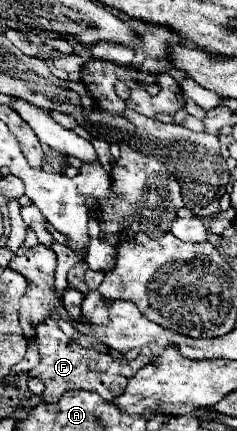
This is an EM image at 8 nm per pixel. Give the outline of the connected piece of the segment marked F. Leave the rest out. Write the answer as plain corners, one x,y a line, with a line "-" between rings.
45,320
43,324
39,324
35,334
35,344
39,348
41,364
33,368
29,376
37,376
45,384
45,390
43,390
45,402
59,400
61,394
65,394
67,390
97,392
101,398
111,402
115,396
123,392
123,386
129,380
127,374
135,374
139,368
143,368
145,364
153,360
151,354
141,354
135,360
119,360
109,354
101,354
97,350
87,350
79,346
75,340
67,338
55,320

